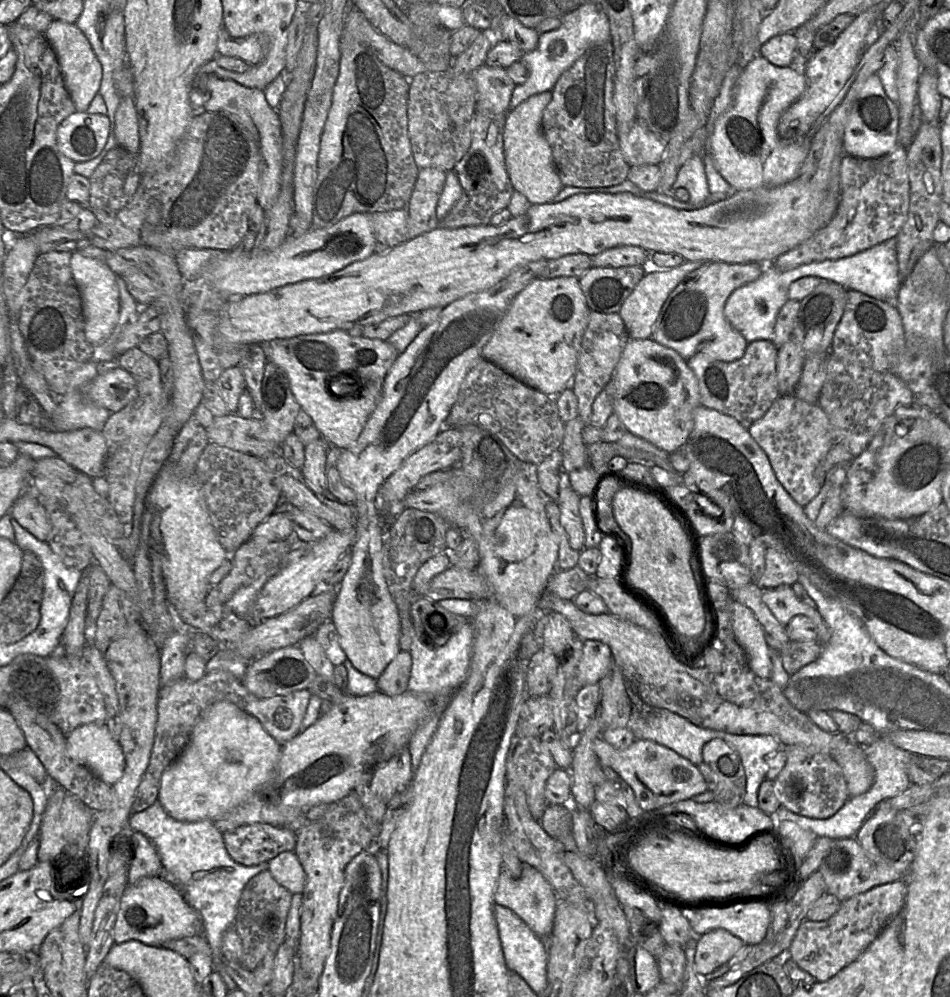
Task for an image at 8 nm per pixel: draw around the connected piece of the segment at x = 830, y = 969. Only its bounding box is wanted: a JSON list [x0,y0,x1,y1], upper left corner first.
[787,879,906,981]

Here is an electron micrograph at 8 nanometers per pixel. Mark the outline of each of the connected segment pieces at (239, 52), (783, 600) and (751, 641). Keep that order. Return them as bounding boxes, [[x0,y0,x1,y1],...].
[[217,25,267,65],[762,585,830,645],[731,599,771,678]]

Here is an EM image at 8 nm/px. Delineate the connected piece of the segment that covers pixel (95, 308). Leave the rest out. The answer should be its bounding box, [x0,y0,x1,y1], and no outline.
[70,252,120,347]

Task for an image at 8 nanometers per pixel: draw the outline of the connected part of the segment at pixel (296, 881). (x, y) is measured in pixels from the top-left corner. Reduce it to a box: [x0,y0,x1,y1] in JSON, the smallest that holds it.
[269,851,306,895]

